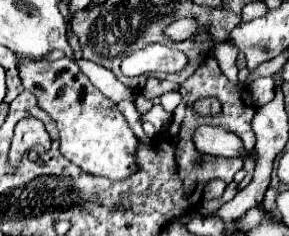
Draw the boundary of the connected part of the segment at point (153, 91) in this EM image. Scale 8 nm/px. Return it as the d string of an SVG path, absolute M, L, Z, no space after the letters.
M148 78L148 84L146 84L146 88L144 88L142 94L144 94L148 100L152 100L152 98L162 96L162 94L172 92L172 90L180 90L180 84L168 82L168 80L158 80L158 78Z

